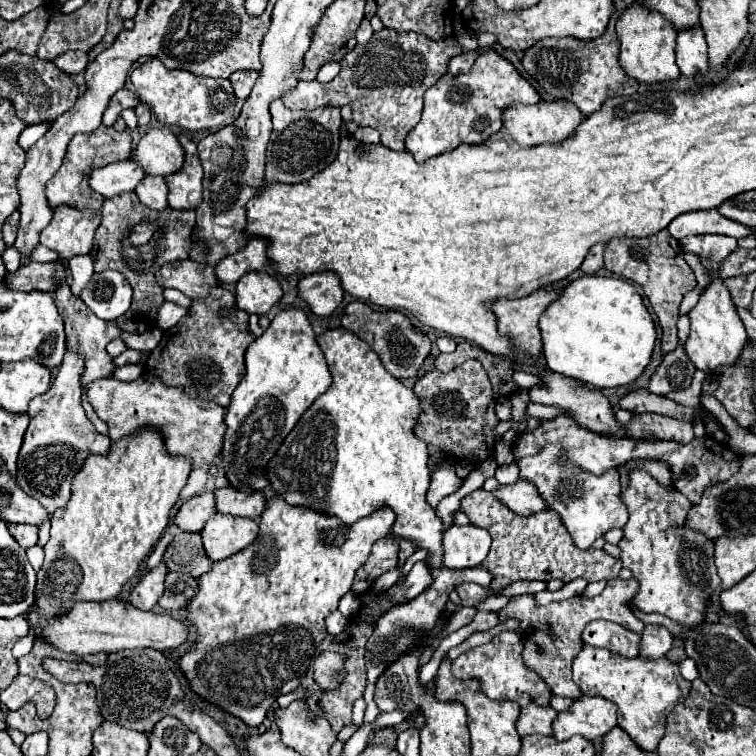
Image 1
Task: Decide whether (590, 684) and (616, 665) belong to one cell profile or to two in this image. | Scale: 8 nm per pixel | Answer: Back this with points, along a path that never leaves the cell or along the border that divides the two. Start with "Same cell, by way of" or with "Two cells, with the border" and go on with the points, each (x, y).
Same cell, by way of (603, 672)

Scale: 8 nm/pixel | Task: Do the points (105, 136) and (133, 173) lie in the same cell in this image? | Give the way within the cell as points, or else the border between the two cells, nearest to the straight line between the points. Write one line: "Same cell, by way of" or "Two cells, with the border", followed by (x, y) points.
Two cells, with the border (105, 198), (90, 187), (91, 170), (131, 158)

